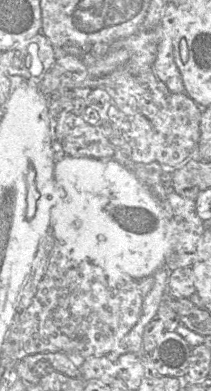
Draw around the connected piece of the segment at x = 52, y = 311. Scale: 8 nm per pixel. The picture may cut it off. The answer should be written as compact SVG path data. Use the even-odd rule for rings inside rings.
M65 155L55 162L58 201L51 209L55 246L31 304L19 314L22 353L61 352L76 361L107 355L137 323L143 296L137 281L166 266L170 211L137 176L114 158Z

